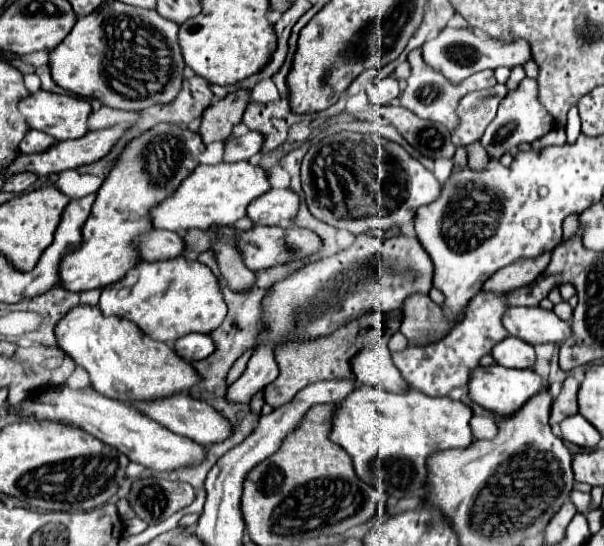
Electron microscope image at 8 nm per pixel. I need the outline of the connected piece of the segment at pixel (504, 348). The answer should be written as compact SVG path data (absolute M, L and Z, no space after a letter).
M506 337L500 343L496 343L490 355L498 365L510 369L528 369L536 361L534 347L526 341L518 341L516 337Z

